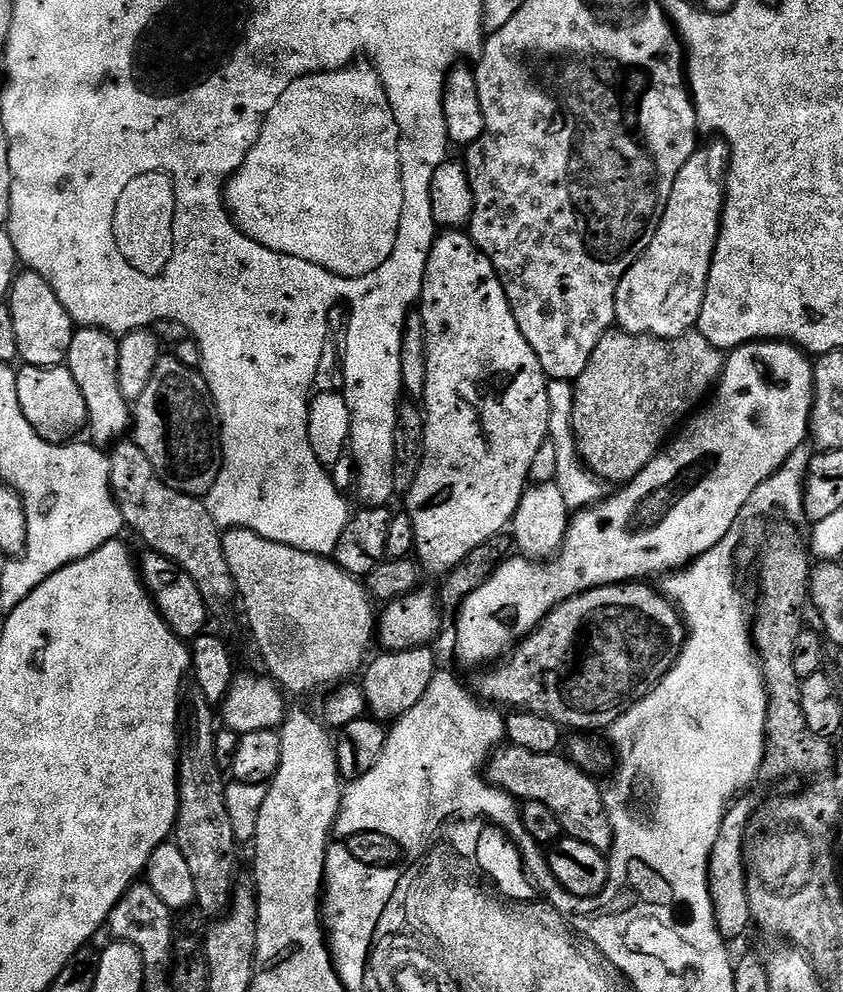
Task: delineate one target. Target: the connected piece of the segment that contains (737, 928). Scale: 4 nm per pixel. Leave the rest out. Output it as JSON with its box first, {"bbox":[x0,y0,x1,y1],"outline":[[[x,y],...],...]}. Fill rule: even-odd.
{"bbox":[708,794,758,942],"outline":[[[748,794],[741,795],[729,807],[722,822],[722,830],[718,830],[718,839],[714,841],[714,850],[710,854],[708,863],[708,885],[714,906],[714,918],[718,930],[728,942],[733,942],[732,940],[738,939],[739,936],[746,935],[748,927],[751,929],[754,924],[752,907],[748,901],[748,874],[742,870],[742,853],[748,823],[757,811],[758,804],[755,804]]]}

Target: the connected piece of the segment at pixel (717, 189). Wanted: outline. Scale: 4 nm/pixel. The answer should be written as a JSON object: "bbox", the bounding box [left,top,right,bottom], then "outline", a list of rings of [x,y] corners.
{"bbox":[616,150,724,340],"outline":[[[697,150],[682,166],[678,178],[674,182],[674,190],[670,194],[670,202],[666,202],[666,214],[662,214],[662,222],[650,238],[650,246],[626,270],[616,295],[616,324],[623,331],[635,336],[657,336],[663,340],[684,336],[693,331],[700,323],[702,302],[706,294],[706,282],[710,278],[710,266],[714,258],[716,243],[720,237],[720,216],[724,212],[722,188],[712,177],[712,168],[703,156],[703,151]]]}

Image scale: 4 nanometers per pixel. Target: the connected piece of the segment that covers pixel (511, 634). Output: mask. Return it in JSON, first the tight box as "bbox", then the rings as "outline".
{"bbox":[454,342,816,666],"outline":[[[753,342],[743,344],[742,347],[735,349],[724,361],[722,383],[715,389],[714,395],[711,397],[711,400],[713,400],[708,412],[701,411],[699,414],[693,415],[687,427],[667,447],[661,450],[634,479],[623,485],[623,488],[617,491],[620,493],[616,497],[612,500],[611,498],[605,499],[599,504],[593,504],[590,508],[577,511],[568,521],[563,546],[560,547],[560,551],[551,560],[547,563],[538,563],[535,560],[529,560],[526,556],[513,555],[511,558],[504,560],[484,585],[479,586],[469,597],[465,598],[454,616],[456,617],[456,652],[460,655],[461,662],[464,664],[484,664],[480,666],[493,665],[495,662],[503,660],[559,604],[564,604],[570,598],[581,596],[592,588],[605,588],[607,584],[644,582],[649,579],[647,576],[660,578],[665,574],[671,574],[679,569],[689,567],[693,560],[698,559],[710,550],[714,550],[714,546],[718,546],[718,542],[722,542],[727,536],[733,535],[735,528],[732,527],[735,526],[736,519],[742,514],[745,515],[750,498],[756,493],[758,486],[762,486],[762,482],[766,482],[773,476],[790,458],[790,454],[794,454],[794,450],[805,447],[812,426],[812,397],[815,394],[816,374],[813,361],[795,344],[791,342]]]}

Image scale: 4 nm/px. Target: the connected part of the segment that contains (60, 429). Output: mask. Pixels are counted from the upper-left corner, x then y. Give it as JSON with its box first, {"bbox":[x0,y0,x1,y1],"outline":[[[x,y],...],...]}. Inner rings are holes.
{"bbox":[17,364,88,445],"outline":[[[24,364],[17,371],[18,402],[22,402],[22,414],[26,414],[26,422],[34,426],[34,430],[46,442],[67,445],[75,441],[80,431],[85,431],[88,423],[88,407],[86,398],[82,398],[82,390],[78,382],[74,382],[74,374],[70,374],[67,366],[59,368],[39,368]]]}

